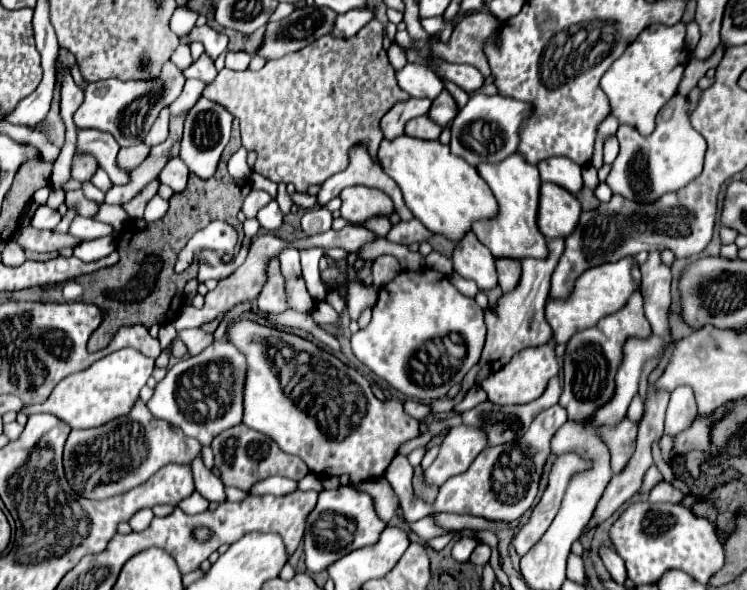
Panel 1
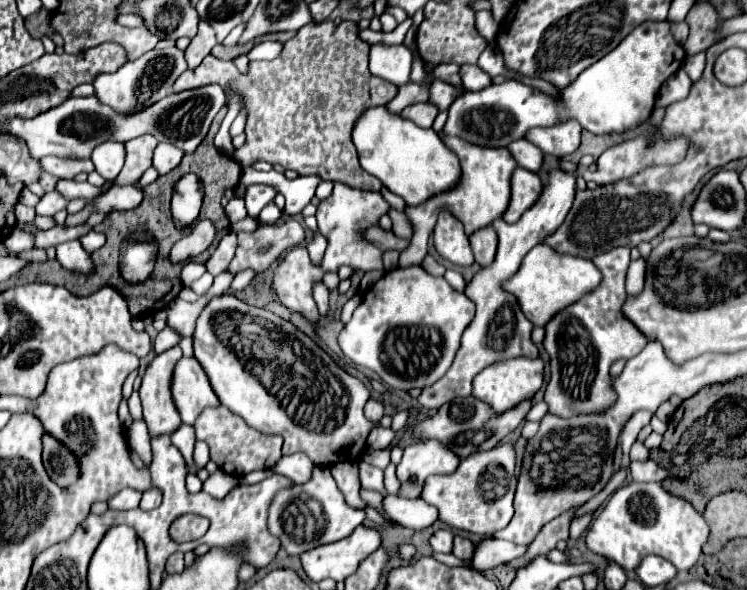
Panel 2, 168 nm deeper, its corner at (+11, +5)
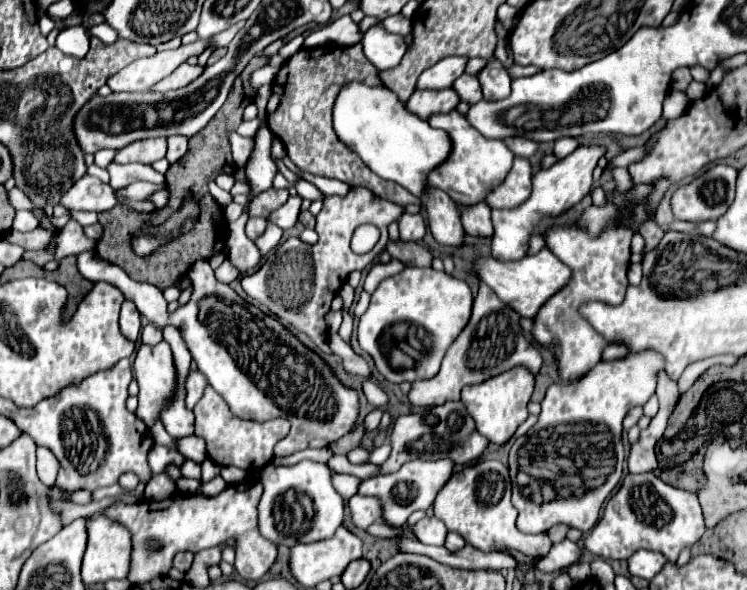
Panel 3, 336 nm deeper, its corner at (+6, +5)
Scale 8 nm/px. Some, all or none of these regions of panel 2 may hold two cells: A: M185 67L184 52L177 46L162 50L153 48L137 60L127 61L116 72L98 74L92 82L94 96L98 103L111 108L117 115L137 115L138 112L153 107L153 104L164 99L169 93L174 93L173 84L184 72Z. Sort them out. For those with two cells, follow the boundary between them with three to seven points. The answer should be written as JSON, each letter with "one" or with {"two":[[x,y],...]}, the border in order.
{"A":"one"}

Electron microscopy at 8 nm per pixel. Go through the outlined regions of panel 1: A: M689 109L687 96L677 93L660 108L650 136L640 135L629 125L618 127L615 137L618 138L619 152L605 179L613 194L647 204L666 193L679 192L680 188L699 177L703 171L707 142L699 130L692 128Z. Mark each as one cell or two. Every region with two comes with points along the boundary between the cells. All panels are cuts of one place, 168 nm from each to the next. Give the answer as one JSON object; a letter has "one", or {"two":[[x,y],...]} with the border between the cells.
{"A":"one"}

